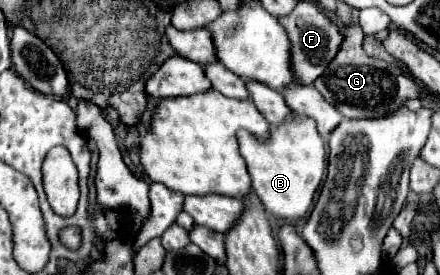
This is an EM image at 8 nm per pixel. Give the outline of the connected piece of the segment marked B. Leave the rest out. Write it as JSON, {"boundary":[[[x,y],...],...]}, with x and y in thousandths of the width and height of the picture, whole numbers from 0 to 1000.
{"boundary":[[[670,422],[652,465],[620,458],[611,509],[580,509],[580,495],[543,480],[543,531],[570,640],[575,698],[602,749],[607,778],[657,807],[689,793],[711,749],[716,698],[743,618],[739,516],[720,480],[716,444],[698,436],[698,422]]]}

